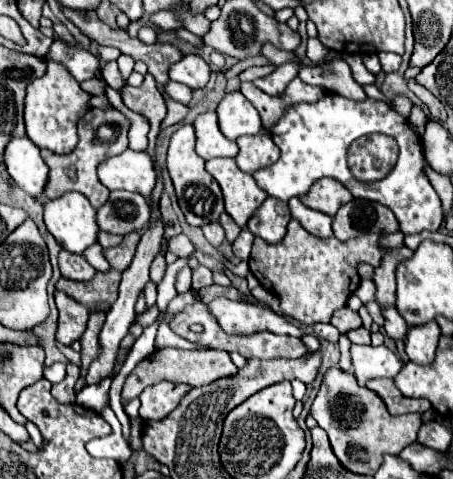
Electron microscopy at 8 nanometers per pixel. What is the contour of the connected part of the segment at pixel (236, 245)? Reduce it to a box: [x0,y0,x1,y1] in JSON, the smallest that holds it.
[233,230,253,260]

